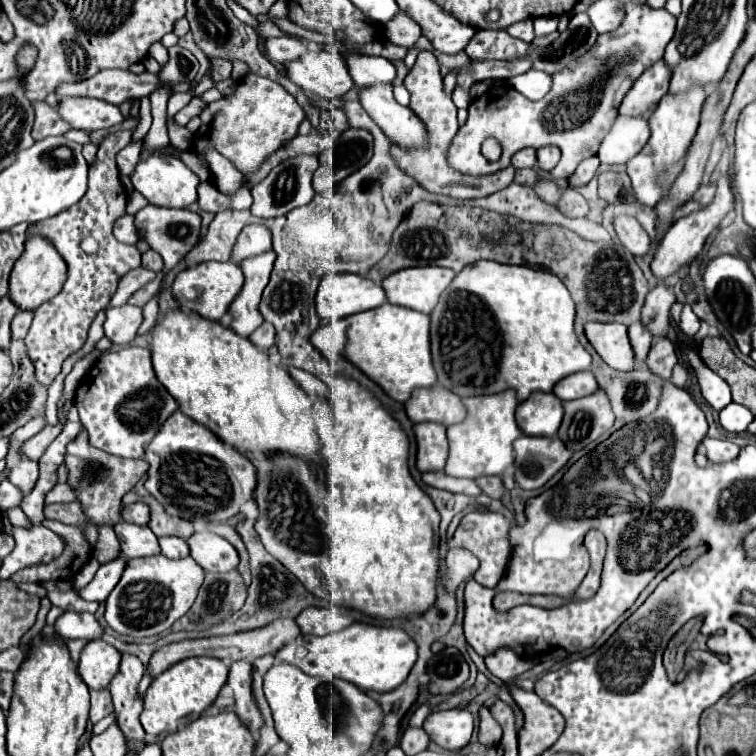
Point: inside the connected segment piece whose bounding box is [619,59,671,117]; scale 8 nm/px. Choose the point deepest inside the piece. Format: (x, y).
(653, 84)

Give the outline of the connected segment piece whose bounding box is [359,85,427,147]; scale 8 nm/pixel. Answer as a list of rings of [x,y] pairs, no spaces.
[[[371,85],[371,89],[359,89],[359,103],[391,143],[403,147],[427,145],[425,125],[409,107],[401,107],[393,99],[391,85]]]

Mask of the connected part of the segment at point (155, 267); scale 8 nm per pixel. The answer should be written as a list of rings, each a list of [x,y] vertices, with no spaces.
[[[149,249],[149,251],[145,251],[143,253],[143,267],[147,267],[147,269],[151,269],[151,271],[161,271],[163,269],[163,259],[159,257],[159,253],[155,253],[153,249]]]

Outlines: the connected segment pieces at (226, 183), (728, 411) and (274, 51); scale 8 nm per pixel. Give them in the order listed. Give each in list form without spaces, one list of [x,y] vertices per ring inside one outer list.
[[[213,147],[205,151],[205,159],[209,161],[211,173],[217,181],[217,189],[221,193],[235,193],[239,189],[237,179],[241,179],[241,173],[235,169],[235,165],[227,157],[223,157],[219,151],[215,151]]]
[[[729,403],[719,411],[719,423],[729,433],[743,433],[753,419],[755,417],[751,415],[751,411],[739,403]]]
[[[287,37],[267,39],[267,41],[265,41],[265,47],[267,47],[269,57],[271,57],[273,61],[279,61],[279,63],[295,61],[295,59],[303,57],[303,53],[307,51],[307,47],[305,47],[299,39],[287,39]]]

